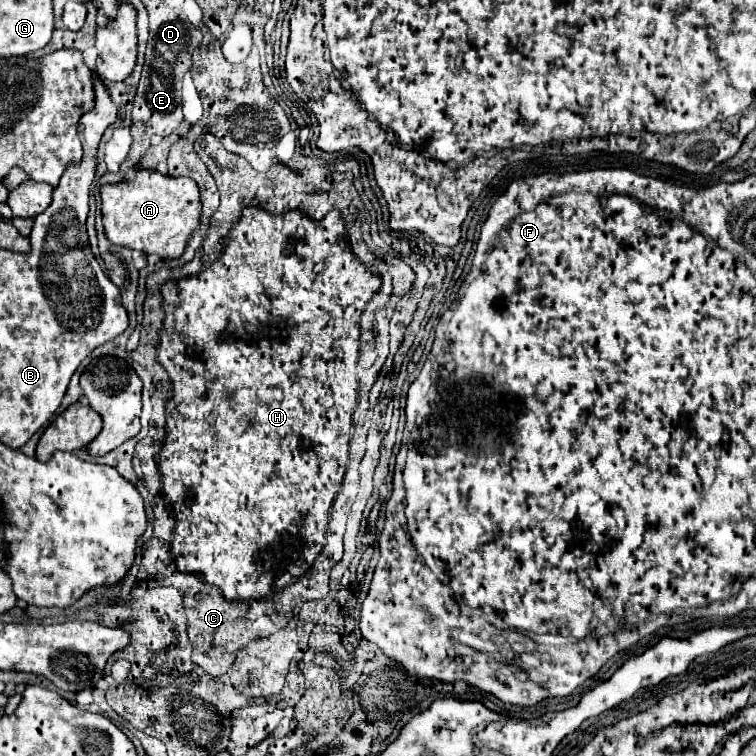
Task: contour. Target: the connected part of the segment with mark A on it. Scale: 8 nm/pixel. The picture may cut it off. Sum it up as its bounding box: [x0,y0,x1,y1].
[100,169,200,259]

